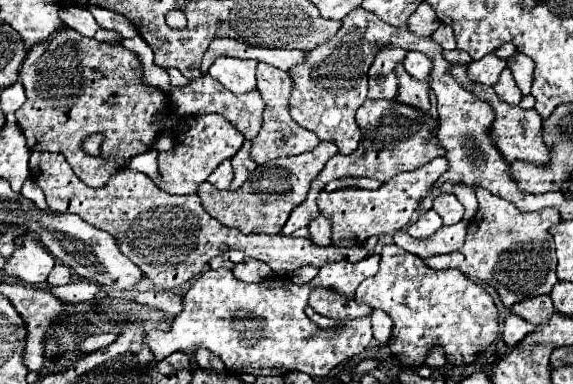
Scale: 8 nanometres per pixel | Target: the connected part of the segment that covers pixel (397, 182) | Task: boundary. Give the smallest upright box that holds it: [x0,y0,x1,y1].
[317,157,447,247]

